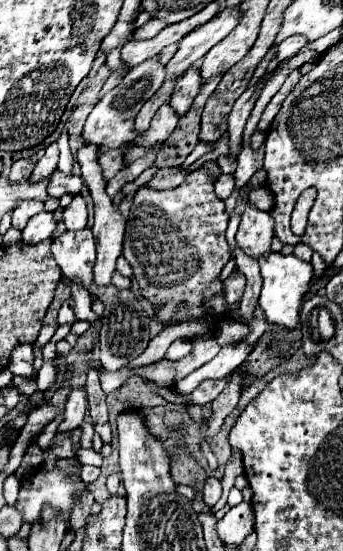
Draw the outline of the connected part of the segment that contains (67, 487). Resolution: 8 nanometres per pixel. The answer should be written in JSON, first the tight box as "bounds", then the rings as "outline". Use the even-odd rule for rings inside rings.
{"bounds":[16,458,88,524],"outline":[[[74,458],[74,460],[60,460],[58,462],[58,468],[56,470],[42,470],[38,468],[32,476],[28,476],[26,480],[22,480],[22,486],[20,486],[20,496],[16,500],[16,510],[20,510],[24,514],[24,522],[30,522],[30,524],[36,524],[38,522],[38,516],[42,512],[42,506],[48,502],[54,510],[58,510],[66,520],[70,520],[70,508],[74,506],[74,490],[76,488],[88,488],[82,480],[80,480],[80,462]],[[64,470],[74,470],[74,476],[66,476]]]}

